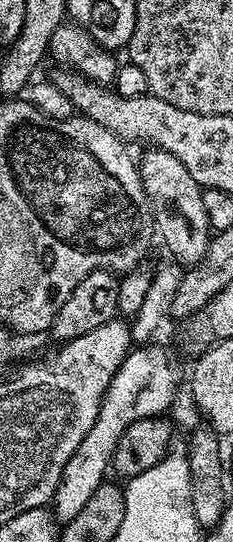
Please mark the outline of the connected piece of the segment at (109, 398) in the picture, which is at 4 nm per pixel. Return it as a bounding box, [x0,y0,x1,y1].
[52,344,184,523]

